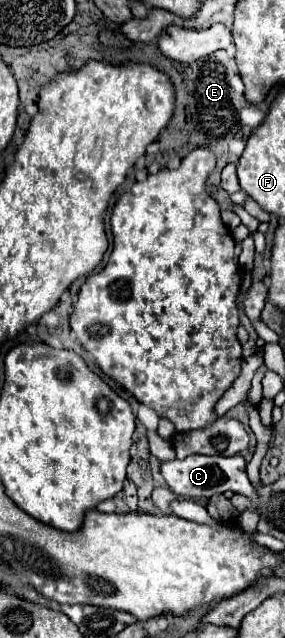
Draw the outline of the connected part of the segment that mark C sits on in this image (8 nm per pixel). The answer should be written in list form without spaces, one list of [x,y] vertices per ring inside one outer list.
[[[241,454],[237,456],[187,456],[183,460],[171,460],[171,462],[163,462],[161,464],[161,472],[163,478],[167,480],[169,488],[183,498],[211,498],[215,494],[223,494],[227,490],[235,492],[235,494],[243,494],[247,498],[257,500],[259,492],[251,486],[247,474],[245,474],[245,460]]]

